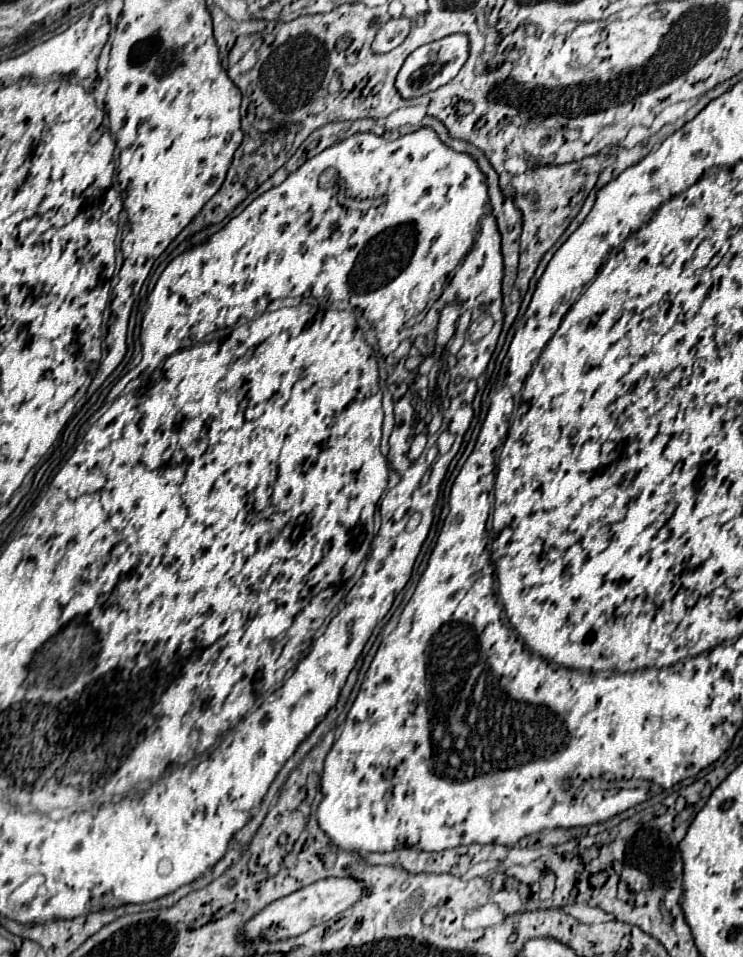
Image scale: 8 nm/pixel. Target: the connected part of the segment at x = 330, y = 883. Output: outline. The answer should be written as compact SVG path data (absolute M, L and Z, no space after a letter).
M354 877L320 879L288 897L282 897L282 899L270 903L256 917L252 917L244 927L246 939L262 939L264 937L268 941L278 941L278 939L302 935L310 927L330 921L344 909L350 909L362 895L364 895L364 881L360 881L360 879L354 879Z

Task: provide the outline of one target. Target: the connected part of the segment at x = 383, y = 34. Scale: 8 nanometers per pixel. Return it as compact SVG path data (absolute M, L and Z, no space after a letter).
M394 17L390 19L386 25L380 27L374 43L372 43L372 51L374 53L388 53L394 47L398 47L410 33L412 29L412 21L408 21L408 17Z

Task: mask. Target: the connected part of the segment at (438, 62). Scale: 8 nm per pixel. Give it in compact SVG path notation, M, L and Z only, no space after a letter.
M454 33L444 39L422 45L414 53L410 53L408 59L404 61L404 65L396 77L396 89L400 91L400 95L404 99L420 97L428 91L434 91L434 89L446 85L448 81L452 81L458 75L458 71L462 69L462 65L466 63L466 59L468 59L468 37L464 33Z

